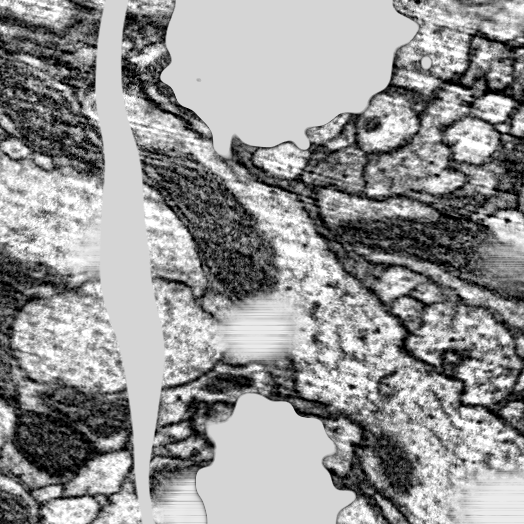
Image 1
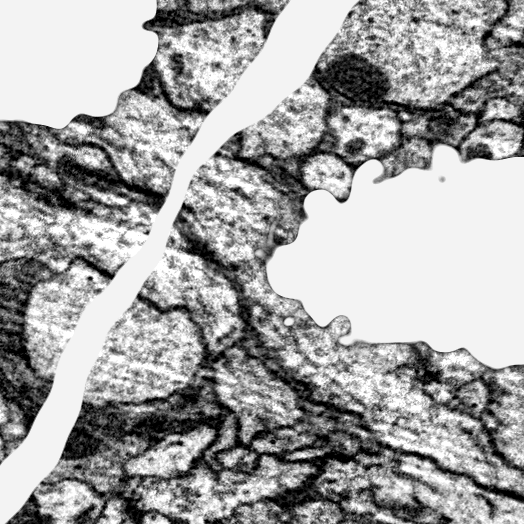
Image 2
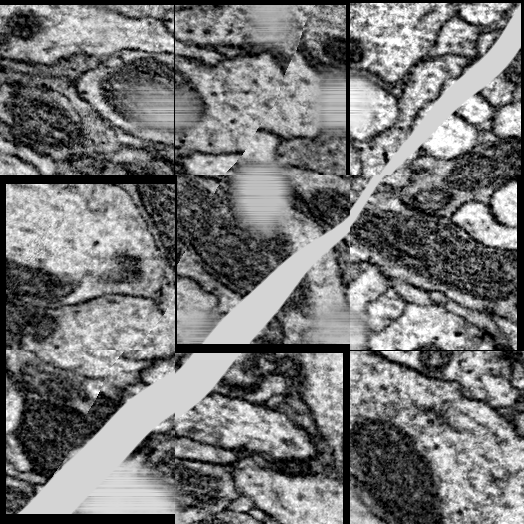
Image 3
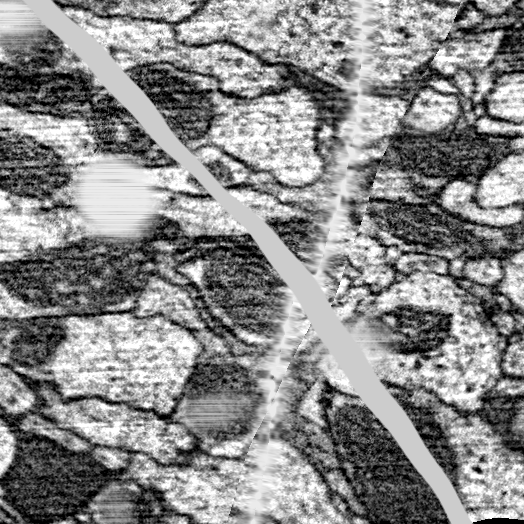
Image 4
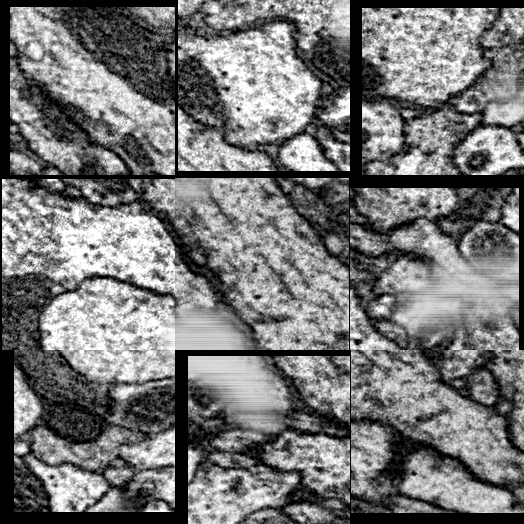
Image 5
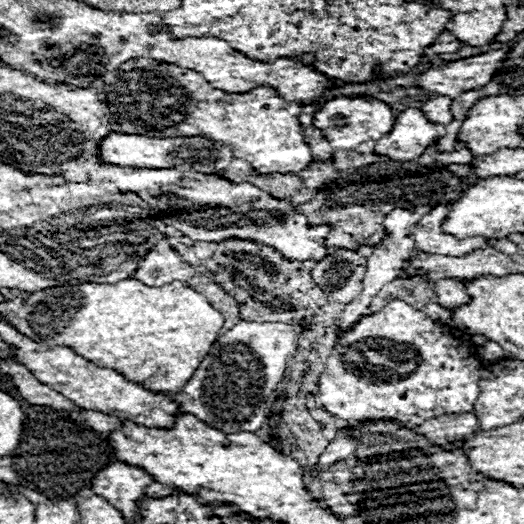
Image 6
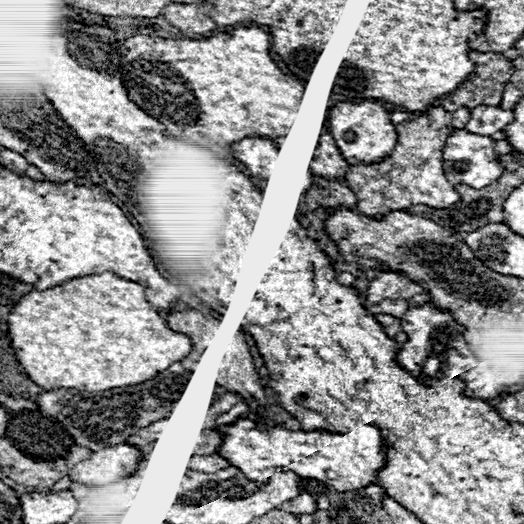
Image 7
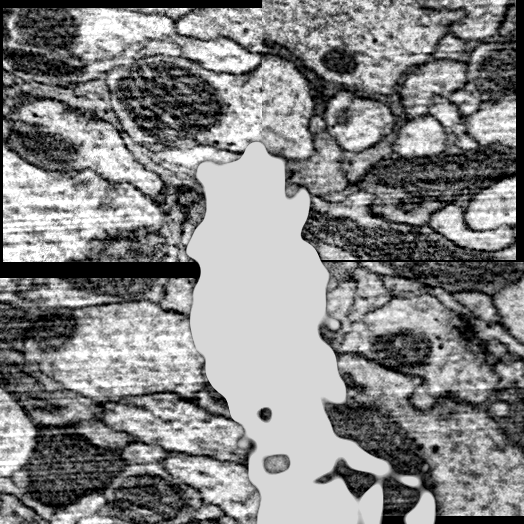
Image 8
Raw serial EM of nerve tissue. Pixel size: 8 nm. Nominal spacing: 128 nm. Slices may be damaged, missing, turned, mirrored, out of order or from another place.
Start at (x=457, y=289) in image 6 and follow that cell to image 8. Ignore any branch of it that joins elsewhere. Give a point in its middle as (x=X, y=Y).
(x=480, y=305)

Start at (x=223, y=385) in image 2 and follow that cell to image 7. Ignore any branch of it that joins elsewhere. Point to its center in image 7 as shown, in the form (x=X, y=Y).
(x=229, y=363)

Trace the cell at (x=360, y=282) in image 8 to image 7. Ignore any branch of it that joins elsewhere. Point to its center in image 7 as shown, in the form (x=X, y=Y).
(x=391, y=325)

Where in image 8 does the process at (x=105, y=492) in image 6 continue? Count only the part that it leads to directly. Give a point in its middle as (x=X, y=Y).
(x=172, y=502)

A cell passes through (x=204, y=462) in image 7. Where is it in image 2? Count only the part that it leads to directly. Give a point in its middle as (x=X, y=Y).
(x=240, y=459)

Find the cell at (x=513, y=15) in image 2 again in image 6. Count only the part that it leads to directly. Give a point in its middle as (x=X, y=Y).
(x=477, y=15)

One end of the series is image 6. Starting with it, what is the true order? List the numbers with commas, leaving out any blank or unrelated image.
6, 4, 8, 3, 1, 7, 5, 2

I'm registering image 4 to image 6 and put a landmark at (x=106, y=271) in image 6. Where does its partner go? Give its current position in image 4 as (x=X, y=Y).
(x=89, y=299)

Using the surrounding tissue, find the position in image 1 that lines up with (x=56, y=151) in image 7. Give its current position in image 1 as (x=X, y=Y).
(x=68, y=152)

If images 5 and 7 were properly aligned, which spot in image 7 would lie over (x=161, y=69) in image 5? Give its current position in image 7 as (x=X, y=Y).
(x=124, y=60)

